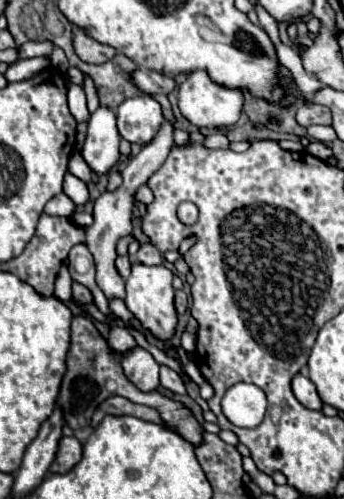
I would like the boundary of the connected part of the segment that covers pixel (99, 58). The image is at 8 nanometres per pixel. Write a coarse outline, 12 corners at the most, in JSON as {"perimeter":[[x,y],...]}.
{"perimeter":[[81,30],[73,46],[87,64],[105,64],[117,50]]}

